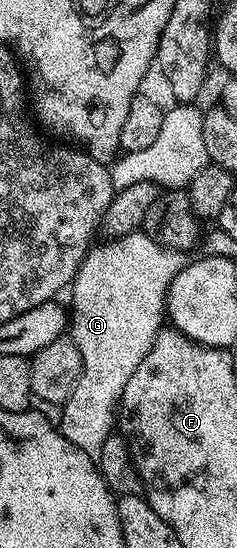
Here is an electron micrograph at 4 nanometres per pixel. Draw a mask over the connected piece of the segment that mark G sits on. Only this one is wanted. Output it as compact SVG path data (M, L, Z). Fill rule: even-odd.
M117 236L101 248L93 247L80 261L80 268L70 285L70 335L82 354L84 373L78 378L68 401L59 409L58 427L62 435L87 456L99 457L108 436L114 432L114 415L130 374L146 358L154 338L165 323L168 291L174 278L184 269L185 253L175 248L128 248L128 239Z

